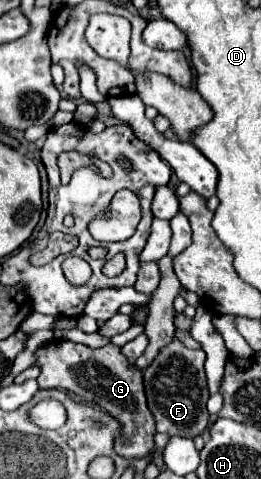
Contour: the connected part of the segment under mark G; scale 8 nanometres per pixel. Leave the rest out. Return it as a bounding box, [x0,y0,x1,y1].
[37,340,155,458]

